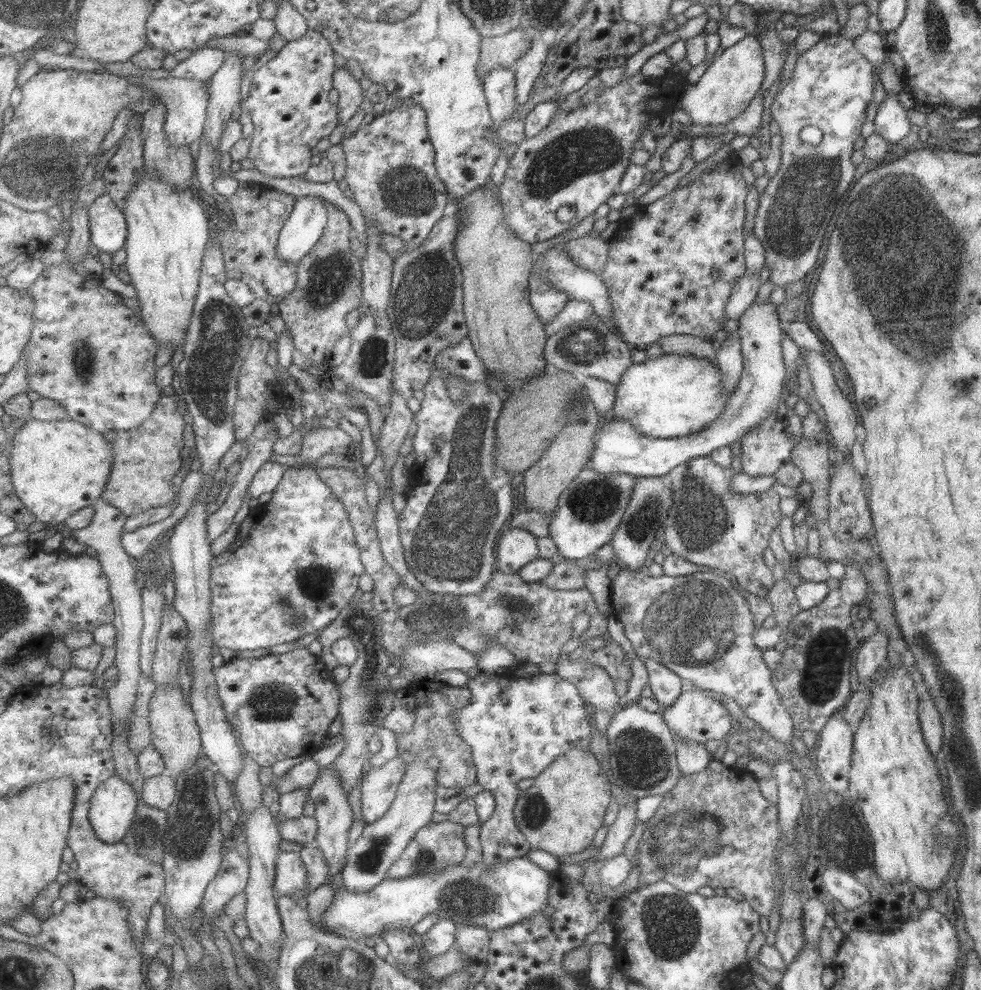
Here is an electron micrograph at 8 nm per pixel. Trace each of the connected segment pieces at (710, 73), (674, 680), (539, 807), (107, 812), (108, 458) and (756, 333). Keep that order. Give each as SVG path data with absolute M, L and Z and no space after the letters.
M758 34L747 35L724 49L695 84L687 83L676 101L677 108L688 112L694 125L728 124L742 114L760 91L765 80L765 60Z
M648 659L645 666L649 672L653 699L661 705L662 709L673 705L684 690L683 680L673 670L655 660Z
M574 747L555 760L534 785L521 791L517 823L534 849L544 849L558 857L584 852L594 834L604 824L604 814L612 802L612 791L600 762L591 751Z
M114 776L96 792L92 800L91 819L98 837L118 844L136 822L140 795L128 779Z
M30 419L14 435L8 470L20 501L48 527L63 525L87 507L95 507L107 492L114 470L114 445L108 434L74 419Z
M769 299L764 303L754 301L739 318L740 338L743 343L744 368L737 387L730 394L726 409L713 423L698 432L676 438L654 438L644 436L628 420L608 417L603 420L599 432L594 436L594 452L590 461L592 469L607 475L624 473L634 477L666 475L679 464L696 457L708 457L712 451L741 441L746 433L752 431L758 423L772 415L785 385L786 363L783 359L783 324L776 313L776 305Z

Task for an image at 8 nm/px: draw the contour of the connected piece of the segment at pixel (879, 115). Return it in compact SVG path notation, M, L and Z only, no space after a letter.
M900 92L886 93L886 99L880 104L875 116L875 133L882 136L889 145L900 143L912 132L906 108L898 100Z

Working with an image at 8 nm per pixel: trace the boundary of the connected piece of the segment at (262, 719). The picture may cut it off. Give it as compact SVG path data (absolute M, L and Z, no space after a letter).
M308 645L278 655L271 652L258 658L235 658L216 669L216 678L229 720L240 731L247 754L260 767L272 767L286 758L318 752L328 745L333 724L341 717L341 683L336 682L332 670L321 655L310 652Z

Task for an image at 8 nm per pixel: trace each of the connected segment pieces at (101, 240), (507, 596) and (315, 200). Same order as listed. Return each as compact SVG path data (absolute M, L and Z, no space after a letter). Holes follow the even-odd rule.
M109 192L98 198L91 206L90 221L93 242L102 252L115 254L127 246L128 216Z
M496 571L494 580L488 584L486 590L482 594L462 595L462 608L464 608L465 618L467 622L459 624L459 630L455 632L454 642L461 644L464 648L476 654L482 655L490 645L492 639L500 639L508 649L512 649L518 659L534 664L544 664L544 662L553 662L557 668L560 668L560 661L562 656L568 653L572 659L588 659L592 665L598 665L610 674L614 682L617 679L629 681L632 678L632 660L627 658L625 650L612 638L610 638L607 630L607 618L604 613L600 612L599 606L595 603L595 597L588 587L580 588L580 590L556 590L550 588L543 582L532 583L524 580L524 576L519 574L508 574L503 571ZM586 612L590 615L590 627L580 636L581 640L590 640L592 638L606 639L604 646L600 649L592 649L583 644L577 643L573 645L574 641L574 619L578 618L578 614Z
M299 197L279 244L280 260L299 264L322 240L330 223L330 205L322 197Z

